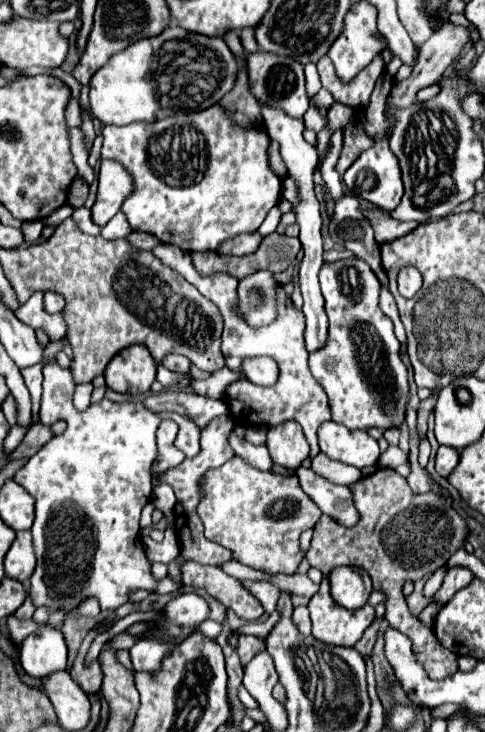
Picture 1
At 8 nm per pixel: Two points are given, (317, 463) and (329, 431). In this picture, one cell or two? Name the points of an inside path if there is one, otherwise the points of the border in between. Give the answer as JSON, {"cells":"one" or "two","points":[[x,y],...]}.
{"cells":"two","points":[[320,452],[323,452],[326,456],[328,456],[329,459],[361,469]]}

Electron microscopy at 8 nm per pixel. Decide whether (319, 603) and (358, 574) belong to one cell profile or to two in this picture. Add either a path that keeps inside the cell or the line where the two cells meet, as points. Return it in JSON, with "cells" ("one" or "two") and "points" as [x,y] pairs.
{"cells":"two","points":[[327,575],[329,580],[330,594],[332,595],[332,598],[341,607],[347,608],[349,611],[352,611],[358,610],[358,608],[367,605]]}

